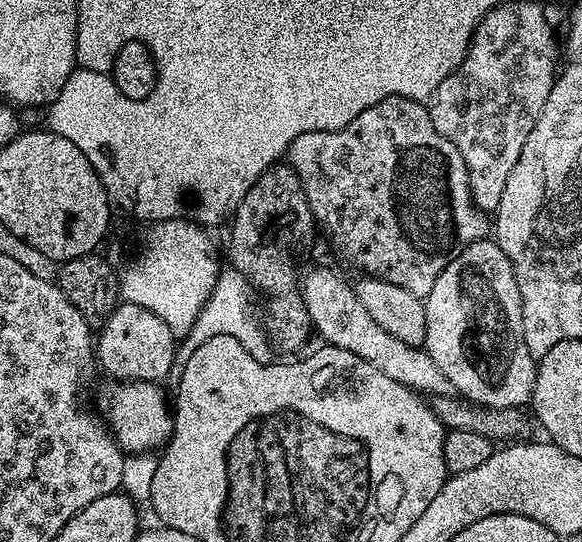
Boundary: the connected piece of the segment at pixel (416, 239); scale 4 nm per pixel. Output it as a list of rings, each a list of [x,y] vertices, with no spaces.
[[[401,96],[383,98],[373,108],[365,108],[345,128],[297,136],[288,146],[285,158],[301,180],[311,217],[331,233],[332,244],[363,270],[359,272],[397,284],[418,298],[426,299],[437,276],[447,267],[456,249],[455,234],[463,244],[488,237],[489,218],[471,200],[465,160],[433,128],[430,109],[422,102]]]

